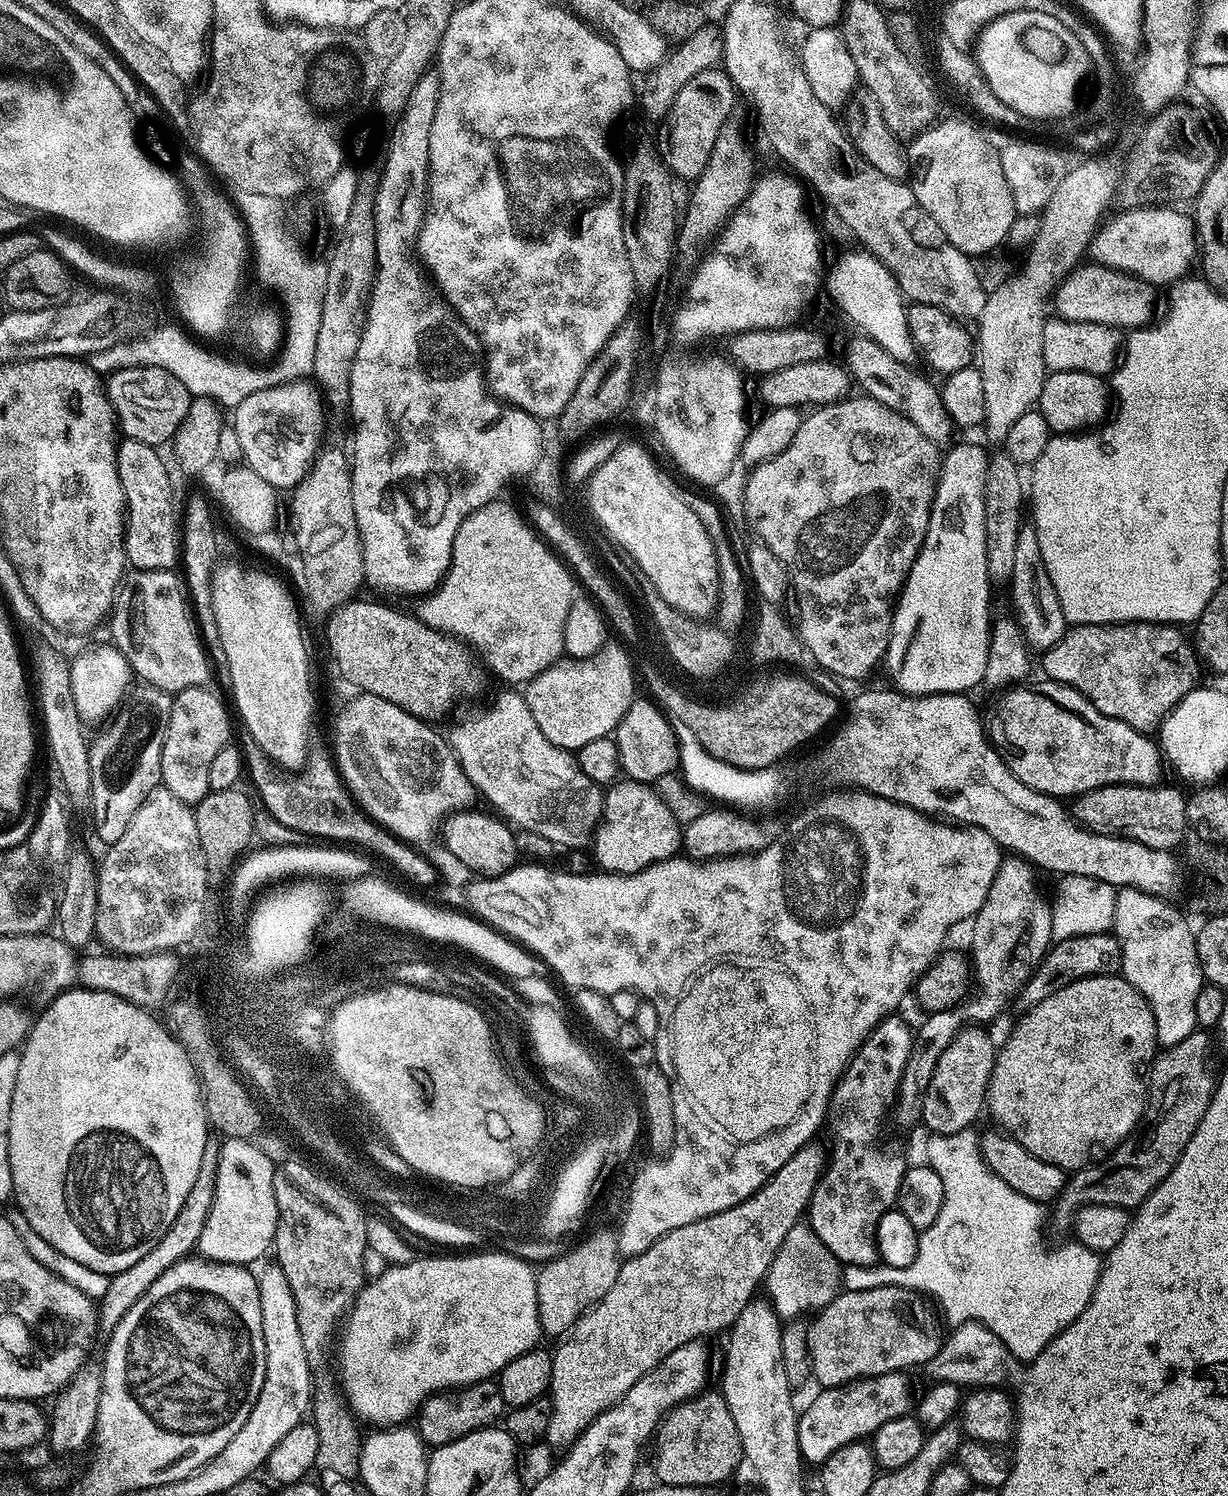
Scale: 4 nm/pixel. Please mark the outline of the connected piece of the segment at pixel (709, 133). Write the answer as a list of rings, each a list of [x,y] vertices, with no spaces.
[[[720,66],[708,68],[702,74],[690,78],[686,86],[682,86],[678,98],[674,98],[674,106],[670,106],[668,115],[662,121],[662,157],[673,177],[681,176],[687,182],[694,182],[706,170],[706,164],[710,162],[710,150],[714,150],[714,142],[718,142],[722,126],[733,119],[736,100],[737,90]]]

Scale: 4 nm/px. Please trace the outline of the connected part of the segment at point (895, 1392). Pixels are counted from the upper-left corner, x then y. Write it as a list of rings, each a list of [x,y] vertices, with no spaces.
[[[891,1372],[871,1376],[868,1380],[856,1380],[840,1388],[825,1388],[808,1404],[808,1409],[799,1413],[798,1446],[800,1458],[809,1465],[819,1466],[842,1446],[855,1444],[870,1438],[886,1422],[905,1415],[908,1408],[908,1380],[904,1372]]]

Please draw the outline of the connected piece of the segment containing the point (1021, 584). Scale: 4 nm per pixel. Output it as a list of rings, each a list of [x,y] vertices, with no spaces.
[[[1025,522],[1020,525],[1017,549],[1014,550],[1014,570],[1011,572],[1009,583],[1012,587],[1017,620],[1029,643],[1038,650],[1053,648],[1065,636],[1068,623],[1061,602],[1058,601],[1057,591],[1050,580],[1049,571],[1042,561],[1035,523]]]

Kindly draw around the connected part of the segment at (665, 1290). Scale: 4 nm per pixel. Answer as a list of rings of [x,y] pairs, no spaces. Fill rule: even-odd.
[[[816,1142],[807,1144],[798,1154],[794,1154],[794,1158],[790,1158],[790,1162],[786,1162],[786,1166],[782,1166],[782,1170],[778,1170],[778,1174],[774,1174],[771,1180],[765,1183],[746,1202],[742,1202],[730,1210],[722,1210],[718,1214],[710,1214],[706,1218],[690,1222],[690,1226],[678,1226],[678,1230],[670,1230],[670,1234],[658,1238],[658,1242],[654,1242],[654,1246],[650,1246],[650,1250],[646,1250],[637,1256],[627,1257],[621,1263],[620,1273],[614,1282],[614,1286],[610,1286],[610,1290],[606,1290],[606,1294],[602,1299],[598,1303],[593,1304],[568,1329],[563,1339],[557,1343],[561,1344],[554,1348],[552,1352],[552,1387],[550,1389],[552,1417],[550,1418],[550,1430],[546,1437],[547,1443],[552,1443],[554,1447],[560,1448],[559,1450],[567,1449],[583,1434],[586,1426],[590,1426],[590,1422],[594,1422],[594,1418],[598,1418],[598,1414],[610,1410],[610,1406],[617,1404],[626,1394],[626,1390],[630,1390],[630,1386],[634,1386],[634,1382],[638,1382],[638,1378],[642,1378],[642,1374],[654,1370],[654,1366],[658,1366],[658,1362],[662,1362],[662,1358],[666,1358],[666,1354],[670,1354],[670,1350],[678,1350],[680,1346],[686,1346],[687,1343],[700,1342],[708,1338],[704,1336],[712,1336],[715,1332],[724,1334],[731,1329],[732,1324],[742,1314],[744,1307],[757,1295],[756,1287],[759,1284],[761,1287],[765,1283],[768,1267],[774,1262],[774,1258],[778,1254],[786,1234],[790,1234],[790,1230],[801,1223],[802,1217],[808,1211],[808,1203],[814,1194],[814,1186],[818,1182],[820,1175],[824,1173],[824,1165],[826,1163],[825,1149],[823,1147],[819,1148],[818,1144]]]

